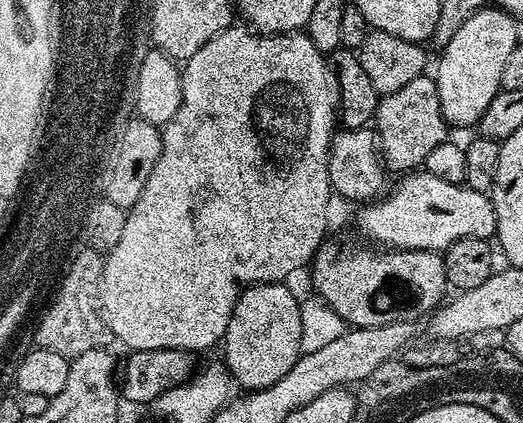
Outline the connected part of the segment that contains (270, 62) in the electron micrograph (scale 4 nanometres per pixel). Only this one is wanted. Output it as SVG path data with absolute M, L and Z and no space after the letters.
M231 26L231 27L229 27L229 28L226 28L226 29L224 29L224 30L222 30L222 32L221 32L221 33L218 33L218 35L217 35L217 36L216 36L216 37L214 37L214 38L210 38L210 40L209 40L209 41L208 41L208 42L206 42L206 44L205 44L205 45L204 45L204 46L202 46L202 48L201 48L201 49L200 49L200 50L198 50L198 52L197 52L197 53L196 53L196 54L194 54L194 55L193 55L193 56L192 56L192 57L190 57L190 58L189 58L189 59L188 59L188 60L186 60L186 61L183 61L183 64L182 64L182 71L181 71L181 74L180 74L180 77L181 77L181 78L182 78L182 102L181 102L181 103L180 103L180 109L179 109L179 110L178 110L178 114L174 114L174 118L170 118L170 122L169 122L169 123L168 123L168 124L166 124L166 125L163 125L163 128L162 128L162 131L161 131L161 134L160 134L160 137L161 137L161 138L162 138L162 154L161 154L161 155L160 155L160 157L159 157L159 158L158 158L158 166L154 166L154 170L150 170L150 178L146 178L146 186L145 186L145 187L144 187L144 189L143 189L143 190L142 190L142 194L141 194L141 195L140 195L140 197L139 197L139 198L138 198L138 202L134 202L134 203L133 203L133 204L132 204L132 206L131 206L131 208L129 208L129 209L127 209L127 212L126 212L126 226L125 226L125 228L124 228L124 229L123 229L123 230L122 230L122 238L121 238L121 240L119 240L119 242L118 242L118 246L114 246L114 247L113 247L113 248L112 248L112 249L111 249L111 250L109 250L109 251L108 251L108 252L107 252L107 253L106 253L106 255L105 255L105 256L104 256L104 287L103 287L103 289L102 289L102 307L103 307L103 309L104 309L104 311L105 311L105 313L106 313L106 323L107 323L107 325L108 325L108 330L109 330L109 333L111 333L111 335L112 335L112 336L113 336L113 337L115 337L115 336L117 336L117 338L118 338L118 339L120 339L120 340L121 340L121 342L122 342L122 343L124 343L124 344L125 344L125 346L126 346L126 347L125 347L125 349L128 349L128 350L131 350L131 351L134 351L134 352L137 352L137 351L138 351L138 350L166 350L166 349L167 349L167 348L185 348L185 350L187 350L187 351L188 351L188 352L191 352L191 353L193 353L193 354L200 354L200 351L202 351L202 350L203 350L203 348L212 348L212 347L214 347L214 346L215 346L215 344L216 344L216 347L217 347L217 345L219 345L219 344L220 344L220 343L221 343L221 341L223 341L223 338L224 338L224 335L225 335L225 334L226 334L226 326L227 326L227 325L228 325L228 323L229 323L229 322L230 322L230 314L234 314L234 306L235 306L235 305L236 305L236 303L237 303L237 302L238 302L238 298L239 298L239 297L240 297L240 296L241 296L241 295L242 295L242 294L243 294L243 293L244 293L244 290L245 290L245 288L249 288L249 287L250 287L250 286L251 286L251 284L278 284L278 283L281 283L281 282L284 282L284 281L287 281L287 280L288 280L288 279L289 279L289 278L288 278L288 277L287 277L287 276L292 276L292 275L294 275L294 274L295 274L295 272L296 272L296 271L298 271L298 270L299 270L299 268L304 268L304 269L307 269L307 268L308 268L308 267L309 267L309 265L311 265L311 263L312 263L312 259L314 259L314 258L315 258L315 257L316 257L316 251L318 251L318 250L319 250L319 248L320 248L320 246L321 246L321 244L323 244L323 243L325 243L325 240L326 240L326 236L324 236L324 231L326 231L326 230L327 230L327 228L328 228L328 207L330 207L330 206L331 206L331 204L332 204L332 200L333 200L333 201L334 201L334 193L333 193L333 191L332 191L332 183L331 183L331 182L330 182L330 170L329 170L329 169L328 169L328 151L329 151L329 150L330 150L330 142L331 142L331 141L332 141L332 137L333 137L333 135L334 135L334 129L335 129L335 128L336 128L336 127L337 127L337 124L338 124L338 101L339 101L339 98L340 98L340 92L339 92L339 91L338 91L338 90L337 90L337 89L336 89L336 87L334 87L334 80L333 80L333 77L332 77L332 76L331 76L331 75L330 75L330 64L329 64L329 61L328 61L328 60L327 60L327 59L326 59L326 56L325 56L325 53L322 53L322 52L320 52L320 51L319 51L319 50L318 50L318 46L317 46L317 45L316 45L316 44L315 44L315 42L313 42L313 41L312 41L312 39L310 39L310 38L309 38L309 36L307 36L307 34L305 34L305 33L304 33L304 32L303 32L303 31L299 31L299 32L290 32L290 33L287 33L287 34L261 34L261 33L259 33L259 32L257 32L257 31L255 31L255 30L253 30L253 29L252 29L252 28L251 28L251 27L248 27L248 26L243 26L243 27L244 27L244 28L237 28L237 26Z

